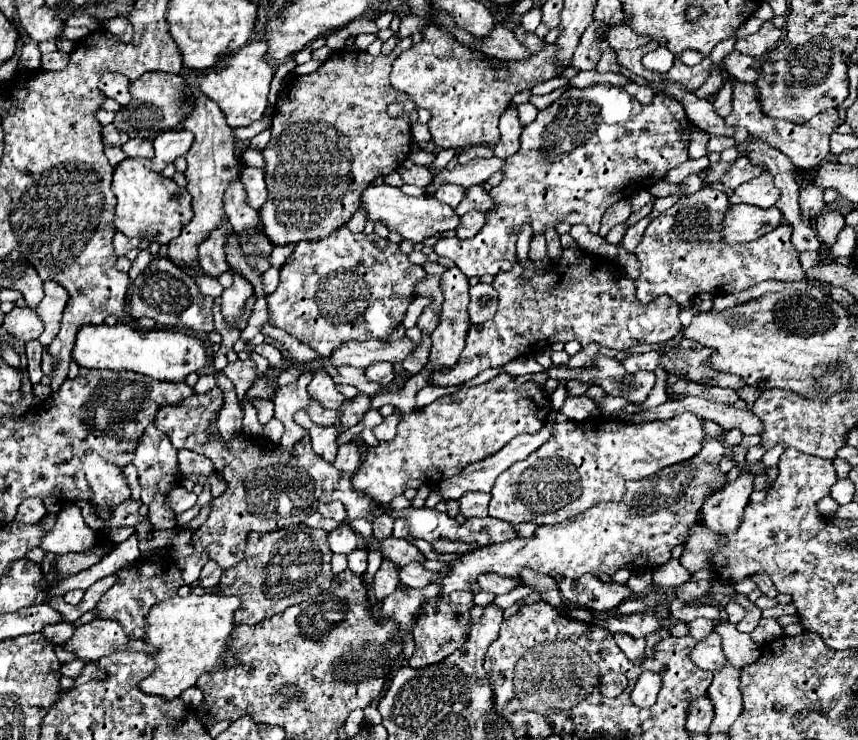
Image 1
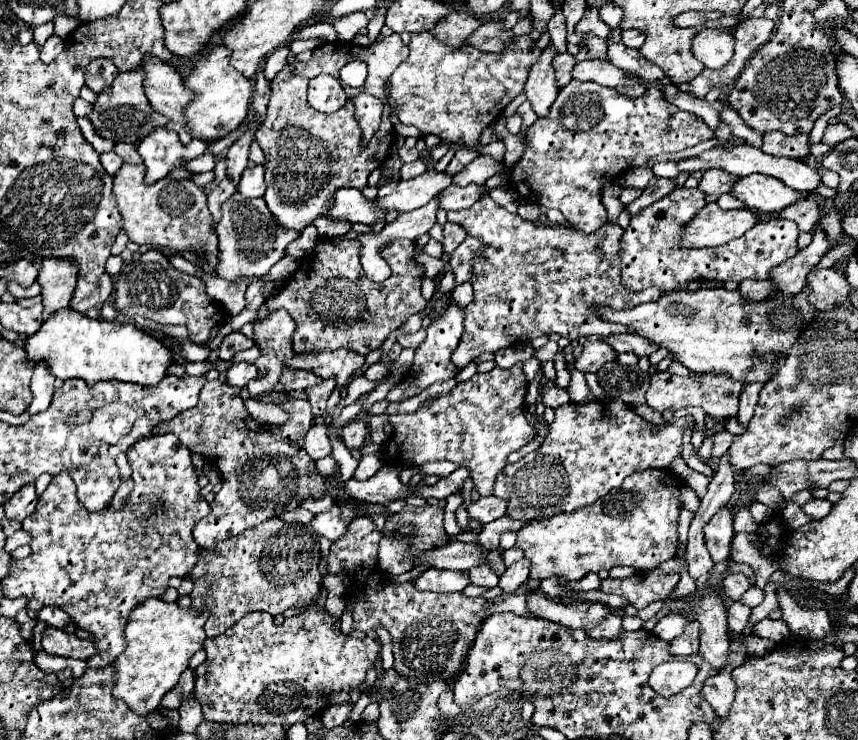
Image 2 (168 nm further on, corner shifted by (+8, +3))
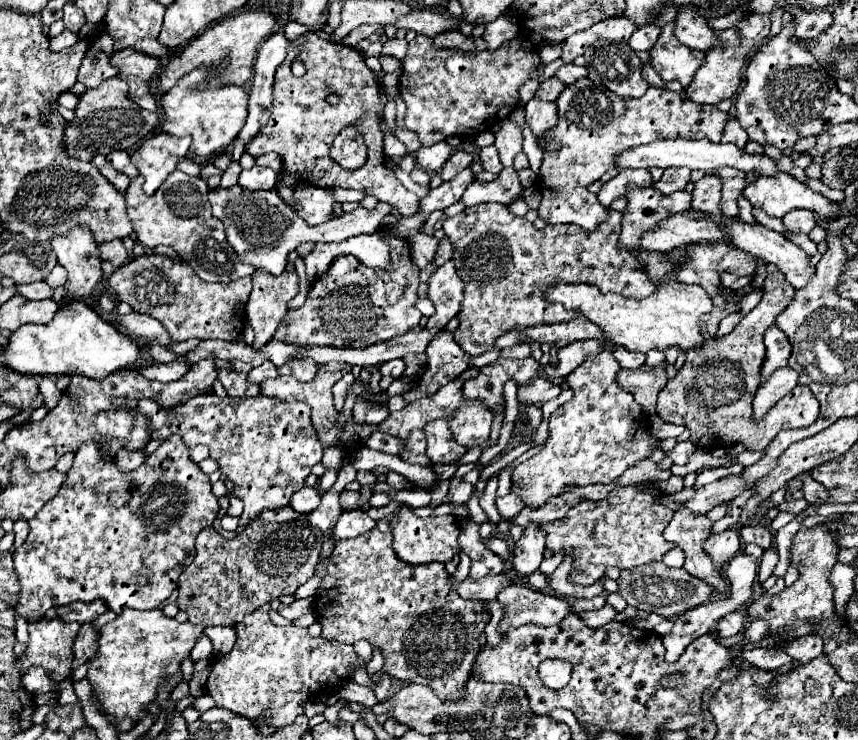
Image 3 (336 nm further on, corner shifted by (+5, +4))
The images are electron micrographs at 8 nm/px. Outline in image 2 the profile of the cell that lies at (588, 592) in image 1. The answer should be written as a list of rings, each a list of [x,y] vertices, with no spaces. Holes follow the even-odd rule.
[[[650,569],[646,573],[636,571],[626,579],[608,577],[606,581],[602,581],[602,591],[620,595],[636,609],[644,609],[654,601],[670,599],[678,581],[680,581],[678,573],[662,573],[660,569]]]

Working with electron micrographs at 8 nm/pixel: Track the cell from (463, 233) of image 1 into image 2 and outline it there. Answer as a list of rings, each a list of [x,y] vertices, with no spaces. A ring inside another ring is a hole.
[[[446,223],[446,225],[444,225],[444,237],[442,237],[442,241],[440,241],[444,253],[452,255],[452,253],[456,251],[456,247],[458,247],[464,239],[466,239],[464,227],[454,225],[454,223]]]

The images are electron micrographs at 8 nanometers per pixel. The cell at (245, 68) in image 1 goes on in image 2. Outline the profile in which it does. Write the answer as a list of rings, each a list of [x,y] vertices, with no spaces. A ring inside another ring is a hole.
[[[216,47],[202,55],[192,73],[184,79],[184,85],[194,93],[194,99],[186,105],[186,129],[192,137],[212,143],[226,137],[246,121],[252,101],[252,81],[230,65],[230,49]]]

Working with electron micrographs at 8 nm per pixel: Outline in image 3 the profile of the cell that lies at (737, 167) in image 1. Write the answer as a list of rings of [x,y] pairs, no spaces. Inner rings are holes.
[[[715,174],[703,176],[701,180],[697,180],[695,190],[693,190],[693,210],[701,210],[713,216],[719,216],[721,214],[721,208],[719,208],[721,186],[723,182]]]

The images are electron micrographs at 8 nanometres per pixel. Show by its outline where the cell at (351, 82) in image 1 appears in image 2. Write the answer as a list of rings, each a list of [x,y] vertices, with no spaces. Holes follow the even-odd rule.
[[[392,33],[390,37],[384,37],[382,41],[372,43],[372,47],[366,47],[366,49],[356,43],[328,41],[320,45],[318,49],[314,49],[308,63],[288,61],[284,69],[272,79],[272,97],[268,103],[268,117],[256,131],[256,141],[268,159],[266,163],[268,189],[264,193],[264,199],[268,209],[272,211],[272,215],[284,229],[302,231],[314,219],[324,215],[330,209],[334,189],[340,189],[340,187],[364,189],[364,183],[368,183],[368,175],[376,167],[380,167],[382,161],[390,155],[390,145],[394,143],[394,127],[388,121],[390,105],[384,95],[384,83],[390,77],[390,73],[406,57],[408,57],[408,47],[402,43],[400,35],[396,33]],[[354,59],[360,59],[368,65],[368,77],[366,77],[366,83],[358,89],[346,87],[346,95],[356,97],[360,93],[372,93],[378,99],[386,99],[384,111],[382,111],[382,147],[378,147],[380,145],[378,135],[374,135],[364,149],[360,147],[360,127],[354,121],[352,103],[346,103],[340,111],[336,111],[334,115],[328,115],[328,113],[320,113],[312,109],[306,101],[306,89],[310,79],[322,73],[330,73],[336,79],[340,79],[338,75],[340,69]]]

